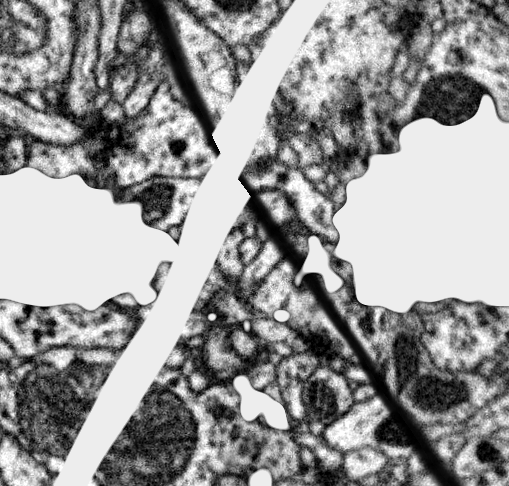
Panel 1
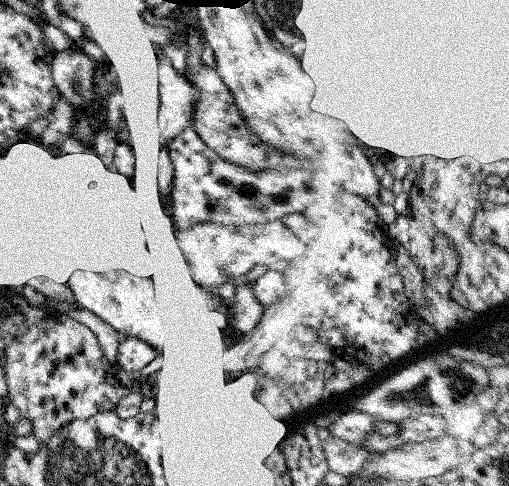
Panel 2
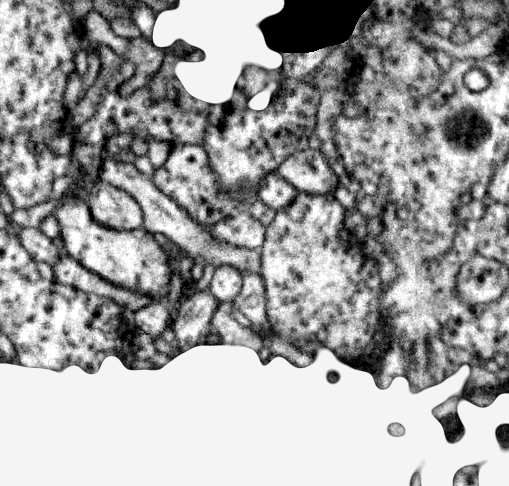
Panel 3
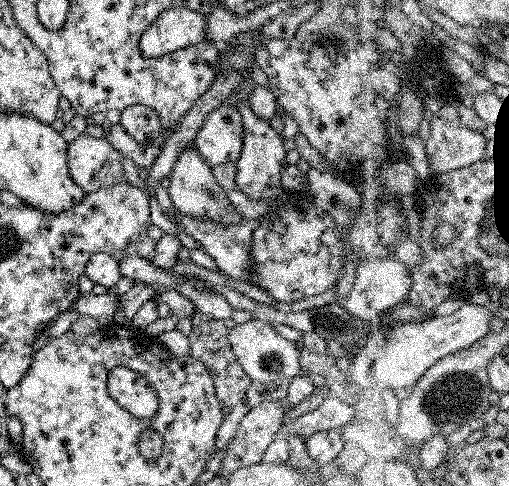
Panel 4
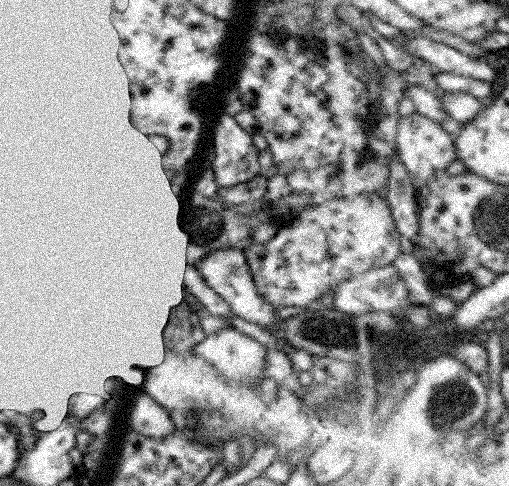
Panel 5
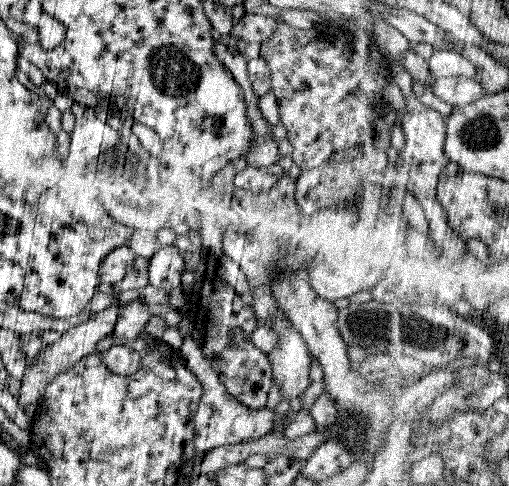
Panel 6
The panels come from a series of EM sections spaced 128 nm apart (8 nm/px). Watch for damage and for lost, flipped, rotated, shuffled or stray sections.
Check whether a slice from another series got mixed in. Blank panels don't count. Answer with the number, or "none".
none

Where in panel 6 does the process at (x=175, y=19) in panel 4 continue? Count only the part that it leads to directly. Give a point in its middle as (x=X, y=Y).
(x=265, y=153)

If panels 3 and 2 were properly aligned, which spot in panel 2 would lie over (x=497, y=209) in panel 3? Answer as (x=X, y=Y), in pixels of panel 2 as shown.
(x=507, y=191)

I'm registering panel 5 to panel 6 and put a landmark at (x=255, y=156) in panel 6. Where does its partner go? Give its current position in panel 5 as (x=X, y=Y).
(x=232, y=169)

